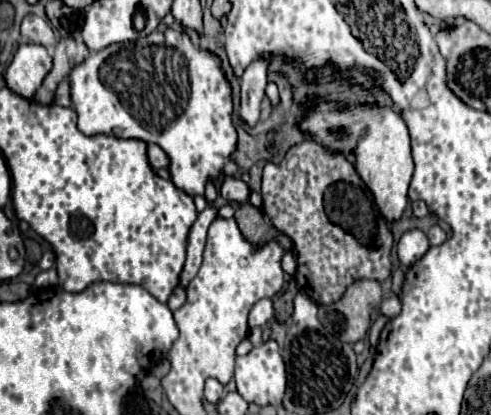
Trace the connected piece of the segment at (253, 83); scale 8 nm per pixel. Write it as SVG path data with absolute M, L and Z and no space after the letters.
M253 61L241 75L241 107L239 115L249 125L255 127L259 121L261 103L265 99L267 85L267 65L269 61Z

